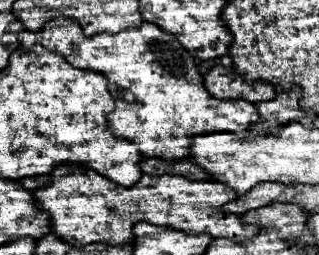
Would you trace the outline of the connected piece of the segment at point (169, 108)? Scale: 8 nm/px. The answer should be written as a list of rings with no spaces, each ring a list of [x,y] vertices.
[[[54,19],[50,21],[44,31],[32,33],[32,31],[22,31],[22,45],[20,49],[30,51],[36,43],[42,43],[44,47],[56,49],[60,55],[66,57],[66,61],[78,69],[90,69],[98,71],[104,77],[108,77],[108,89],[116,101],[116,113],[110,113],[108,123],[114,129],[116,137],[128,139],[132,143],[138,143],[142,147],[144,157],[160,157],[166,161],[180,161],[190,157],[190,139],[196,135],[206,135],[206,133],[244,133],[250,129],[250,125],[262,121],[258,115],[258,109],[250,101],[226,101],[226,99],[216,99],[212,97],[206,87],[204,79],[198,73],[198,67],[194,65],[194,57],[170,37],[170,33],[158,29],[156,25],[142,23],[138,29],[124,29],[120,33],[100,33],[94,37],[86,37],[82,27],[74,21],[68,19]]]

